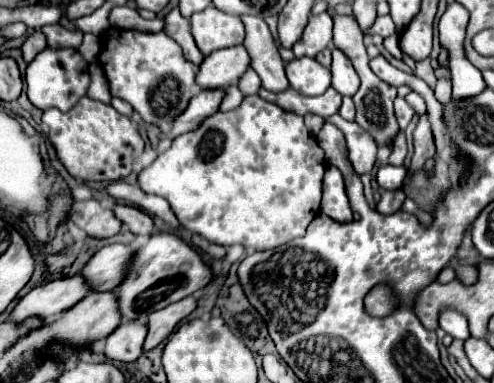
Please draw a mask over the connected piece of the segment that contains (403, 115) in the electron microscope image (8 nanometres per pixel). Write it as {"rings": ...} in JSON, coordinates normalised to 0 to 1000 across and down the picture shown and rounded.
{"rings":[[[802,253],[802,264],[798,264],[798,279],[802,279],[802,311],[806,311],[806,321],[810,321],[810,337],[818,342],[822,337],[822,326],[830,321],[830,311],[838,305],[838,279],[834,274],[826,274],[822,269],[822,258],[814,258],[814,253]]]}

